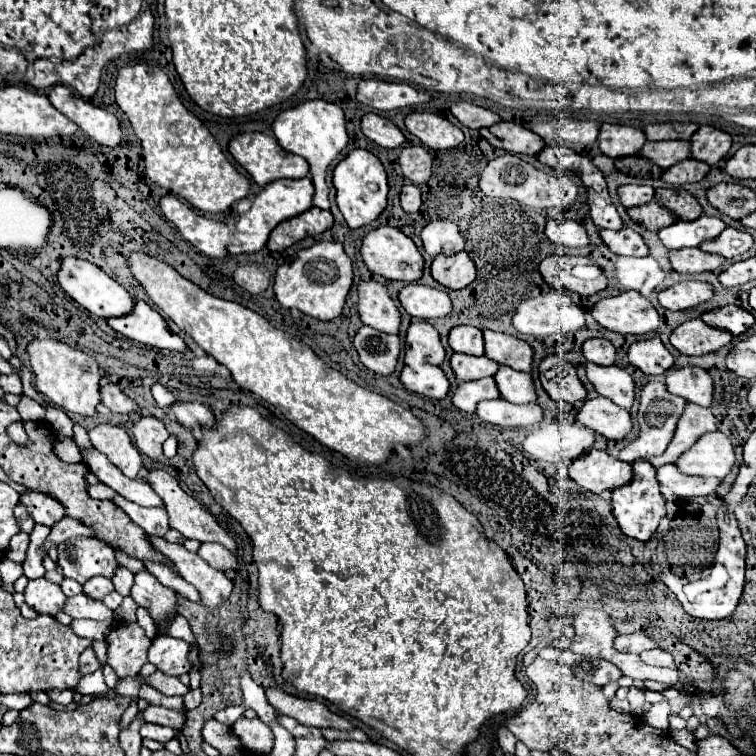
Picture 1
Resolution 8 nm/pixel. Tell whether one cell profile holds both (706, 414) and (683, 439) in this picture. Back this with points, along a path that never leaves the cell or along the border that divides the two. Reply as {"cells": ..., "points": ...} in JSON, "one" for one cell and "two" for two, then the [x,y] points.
{"cells":"one","points":[[697,430]]}

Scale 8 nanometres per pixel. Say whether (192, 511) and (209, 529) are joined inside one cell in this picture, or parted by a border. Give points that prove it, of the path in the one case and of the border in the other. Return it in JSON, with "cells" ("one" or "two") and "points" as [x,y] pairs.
{"cells":"one","points":[[205,516]]}

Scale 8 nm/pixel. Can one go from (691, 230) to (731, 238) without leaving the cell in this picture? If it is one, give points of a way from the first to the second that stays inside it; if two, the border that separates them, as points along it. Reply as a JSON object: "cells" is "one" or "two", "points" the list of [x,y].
{"cells":"two","points":[[699,248],[700,243],[712,239],[717,239],[718,235],[721,235],[722,231],[727,227]]}

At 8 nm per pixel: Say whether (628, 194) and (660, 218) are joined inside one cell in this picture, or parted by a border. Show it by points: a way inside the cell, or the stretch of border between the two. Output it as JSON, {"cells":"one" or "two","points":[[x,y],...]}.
{"cells":"two","points":[[627,210],[634,207],[638,207],[638,205],[645,205],[646,203],[650,203],[650,201],[654,200]]}

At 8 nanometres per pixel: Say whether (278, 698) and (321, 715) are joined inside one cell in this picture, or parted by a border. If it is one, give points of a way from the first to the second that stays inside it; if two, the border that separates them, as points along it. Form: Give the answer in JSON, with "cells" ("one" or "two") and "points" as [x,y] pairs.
{"cells":"one","points":[[295,708]]}

